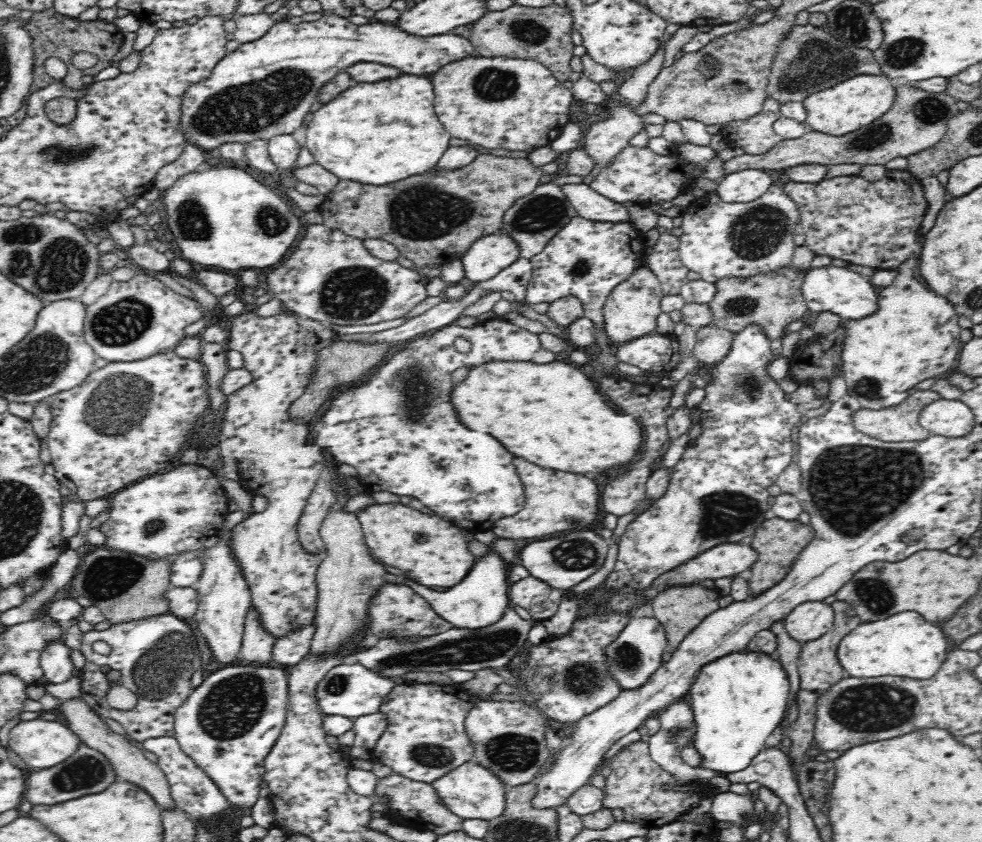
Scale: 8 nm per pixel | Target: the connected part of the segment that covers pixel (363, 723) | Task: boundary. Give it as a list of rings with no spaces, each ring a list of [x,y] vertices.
[[[378,711],[369,715],[356,718],[353,721],[353,731],[355,734],[354,743],[347,752],[351,760],[372,761],[372,750],[380,736],[384,734],[389,722],[387,716]]]

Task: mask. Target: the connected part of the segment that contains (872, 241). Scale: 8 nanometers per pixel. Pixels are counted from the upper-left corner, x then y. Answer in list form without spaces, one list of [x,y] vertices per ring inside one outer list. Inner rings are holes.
[[[888,169],[882,180],[869,182],[860,175],[838,176],[816,183],[794,183],[786,181],[782,188],[799,205],[799,231],[804,234],[805,245],[816,255],[842,258],[848,263],[870,266],[875,270],[888,268],[899,270],[908,260],[919,260],[922,256],[924,237],[920,233],[928,199],[921,180],[905,169]]]

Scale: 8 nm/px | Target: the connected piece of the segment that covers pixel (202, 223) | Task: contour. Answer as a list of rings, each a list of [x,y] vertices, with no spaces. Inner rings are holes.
[[[215,167],[203,173],[186,174],[175,186],[164,190],[168,224],[184,258],[201,268],[235,273],[242,270],[266,270],[280,264],[305,230],[300,217],[292,213],[288,202],[236,167]]]

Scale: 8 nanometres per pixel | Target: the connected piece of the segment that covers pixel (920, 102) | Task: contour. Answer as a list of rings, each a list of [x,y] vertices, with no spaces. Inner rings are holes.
[[[904,84],[895,88],[892,108],[870,126],[863,126],[861,129],[840,137],[811,130],[800,138],[778,142],[766,154],[746,153],[735,157],[724,162],[724,167],[728,174],[744,169],[774,168],[782,171],[801,164],[885,165],[891,158],[916,154],[941,141],[946,134],[949,118],[952,118],[958,111],[958,100],[948,93],[929,93],[914,84]]]

